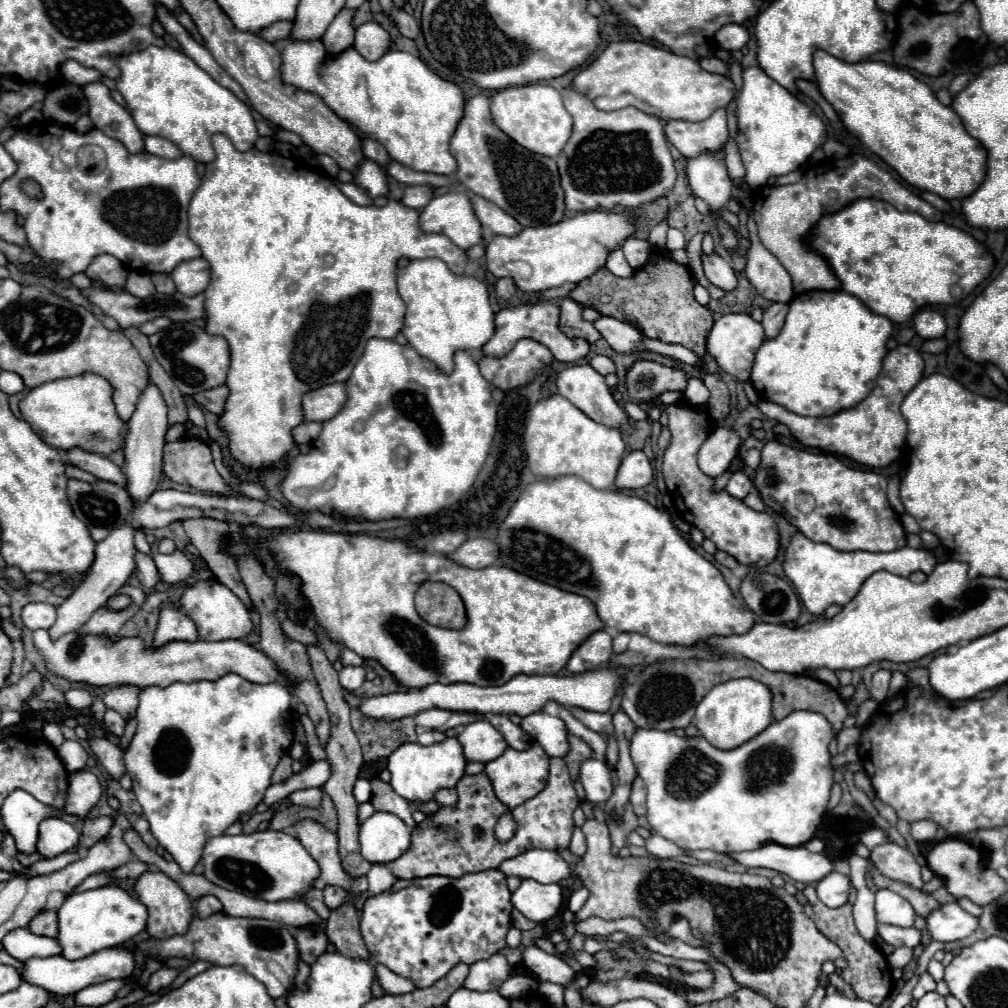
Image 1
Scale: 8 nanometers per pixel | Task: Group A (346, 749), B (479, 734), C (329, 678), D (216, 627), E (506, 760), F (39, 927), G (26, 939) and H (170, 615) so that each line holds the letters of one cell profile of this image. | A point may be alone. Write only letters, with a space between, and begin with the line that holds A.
A C
B
D
E
F
G
H

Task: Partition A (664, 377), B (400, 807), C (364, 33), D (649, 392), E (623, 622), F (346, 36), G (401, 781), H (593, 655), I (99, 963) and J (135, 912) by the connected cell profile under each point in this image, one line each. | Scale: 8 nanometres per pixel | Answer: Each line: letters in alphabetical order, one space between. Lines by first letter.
A D
B
C
E
F
G
H
I
J

